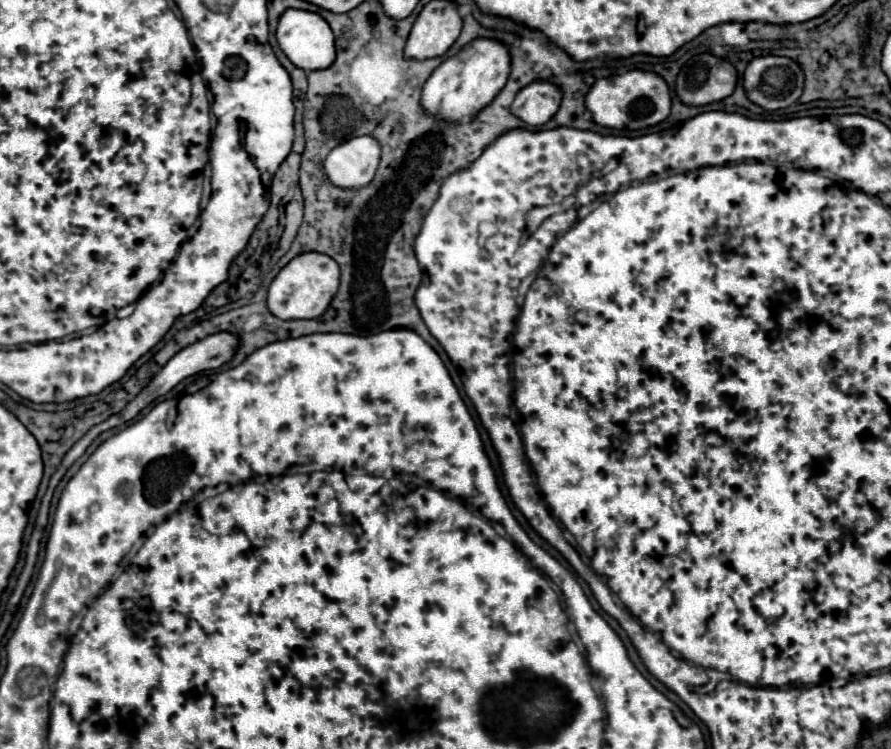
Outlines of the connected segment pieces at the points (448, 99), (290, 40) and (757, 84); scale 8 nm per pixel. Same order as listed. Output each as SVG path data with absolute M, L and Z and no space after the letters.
M475 38L469 44L465 44L455 56L449 56L429 76L429 80L423 86L421 104L425 112L433 114L439 120L473 118L505 86L509 70L511 70L511 54L507 44L491 38Z
M289 8L281 14L277 26L277 42L285 56L301 70L323 70L335 60L335 38L329 24L315 12Z
M759 56L749 62L743 74L743 86L747 98L765 110L779 110L797 102L799 96L803 94L803 80L805 76L801 74L799 64L785 56Z

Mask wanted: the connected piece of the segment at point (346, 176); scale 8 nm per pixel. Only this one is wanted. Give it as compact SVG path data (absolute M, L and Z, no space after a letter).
M357 136L335 146L323 168L329 180L341 188L367 186L381 158L381 144L373 136Z

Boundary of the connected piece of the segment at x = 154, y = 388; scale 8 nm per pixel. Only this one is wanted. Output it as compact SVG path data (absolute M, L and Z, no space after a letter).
M217 332L217 334L211 334L211 336L207 336L207 338L203 338L203 340L197 340L193 346L187 346L187 348L183 348L181 352L177 352L165 366L163 366L163 370L159 372L159 374L155 374L153 376L153 380L151 380L151 384L149 386L145 386L139 394L137 394L137 398L133 398L127 406L125 406L125 410L121 410L119 414L115 414L115 416L111 416L109 420L105 420L105 422L101 422L101 424L97 424L97 426L93 426L79 442L75 442L73 444L73 448L65 454L65 458L63 458L63 462L59 464L59 468L57 468L57 472L51 476L51 480L49 480L49 488L47 488L47 496L43 498L43 504L41 504L41 510L39 510L39 516L37 516L37 526L39 528L43 528L45 524L47 524L47 512L49 512L49 500L51 500L51 496L53 496L53 488L57 486L57 482L63 478L63 474L67 472L67 468L91 446L91 442L101 434L101 432L105 432L105 430L109 430L109 428L115 428L115 426L119 426L119 424L123 424L123 422L129 422L131 418L135 418L147 404L151 404L155 398L159 398L159 396L165 396L171 388L175 388L181 380L185 380L185 378L189 378L189 376L193 376L193 374L197 374L197 372L203 372L203 370L217 370L217 368L221 368L223 364L227 364L233 356L235 356L235 352L237 352L237 348L239 348L239 336L235 336L235 334L231 334L231 332Z

